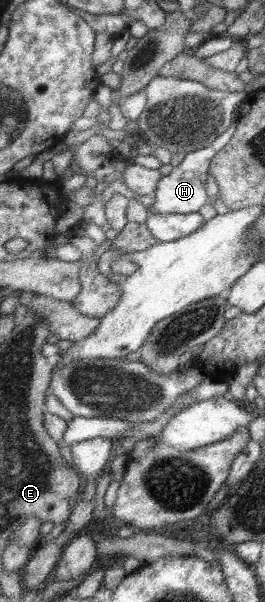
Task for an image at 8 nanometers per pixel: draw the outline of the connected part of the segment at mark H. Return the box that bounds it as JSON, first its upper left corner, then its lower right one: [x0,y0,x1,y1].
[151,120,236,213]

